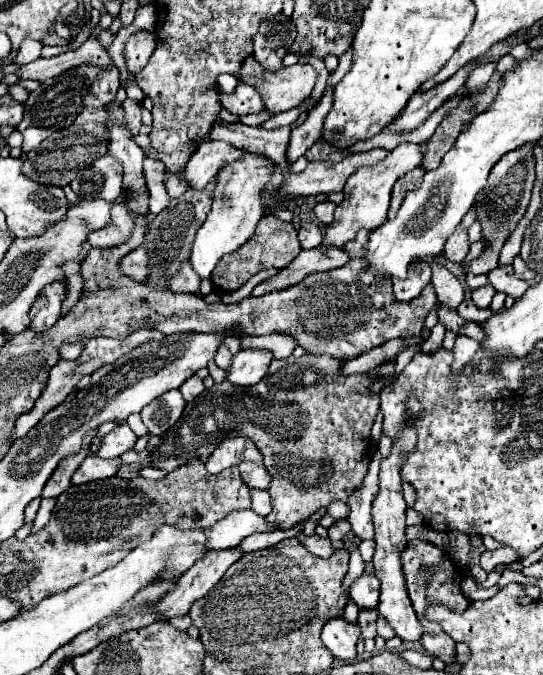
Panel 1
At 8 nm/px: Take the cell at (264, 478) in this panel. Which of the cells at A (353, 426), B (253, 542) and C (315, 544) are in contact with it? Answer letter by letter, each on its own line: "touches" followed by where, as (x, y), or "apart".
A: touches (269, 473)
B: apart
C: apart

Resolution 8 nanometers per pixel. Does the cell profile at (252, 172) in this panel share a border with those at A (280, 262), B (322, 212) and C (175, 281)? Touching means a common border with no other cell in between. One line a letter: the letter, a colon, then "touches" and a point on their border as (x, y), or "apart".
A: touches (238, 248)
B: apart
C: touches (193, 269)

